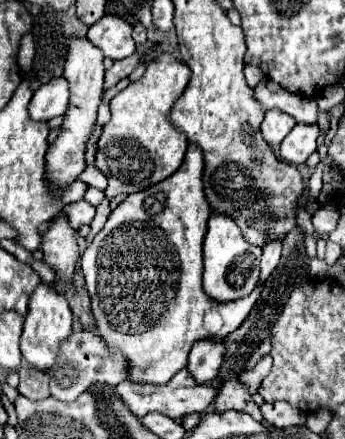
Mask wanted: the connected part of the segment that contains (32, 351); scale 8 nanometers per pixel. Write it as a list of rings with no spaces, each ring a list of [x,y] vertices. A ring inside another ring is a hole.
[[[40,282],[28,304],[28,314],[24,318],[24,330],[22,330],[22,356],[38,370],[52,368],[52,362],[56,362],[56,350],[60,348],[60,342],[72,334],[72,312],[64,298],[64,294],[56,292],[48,284]]]

